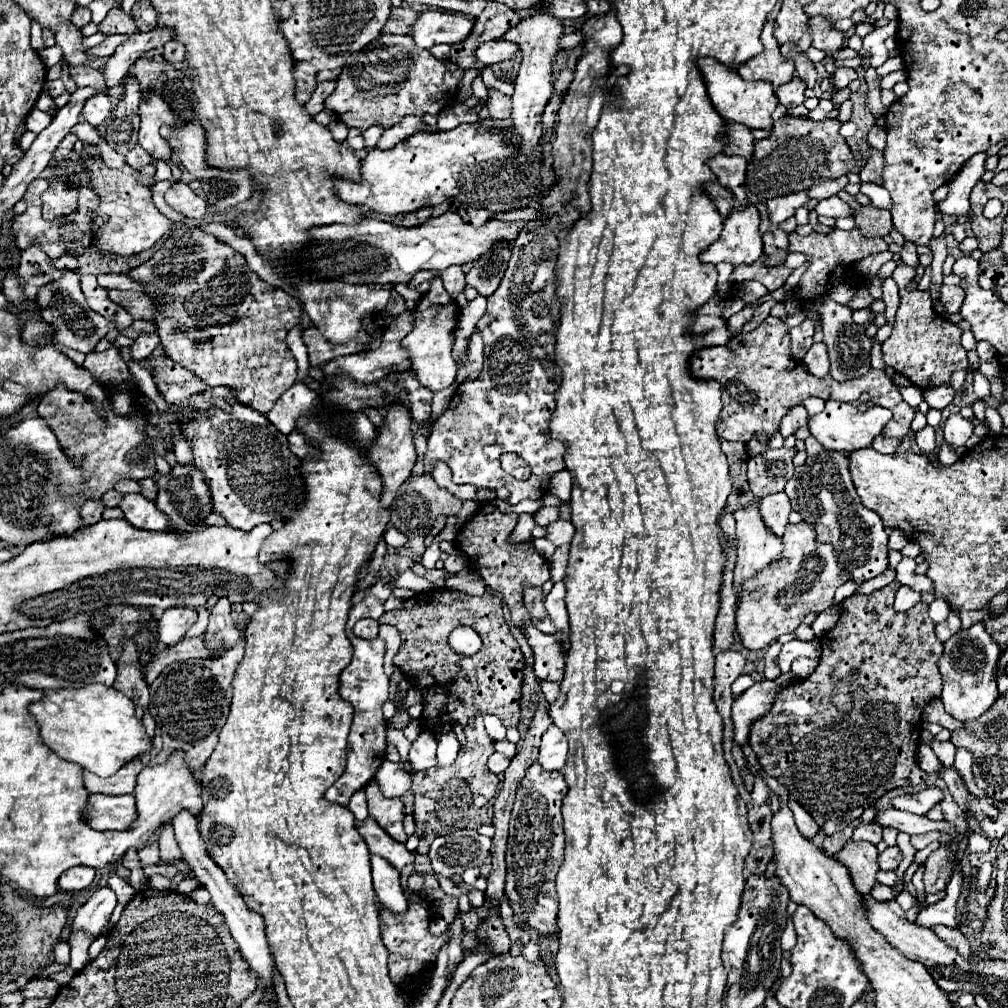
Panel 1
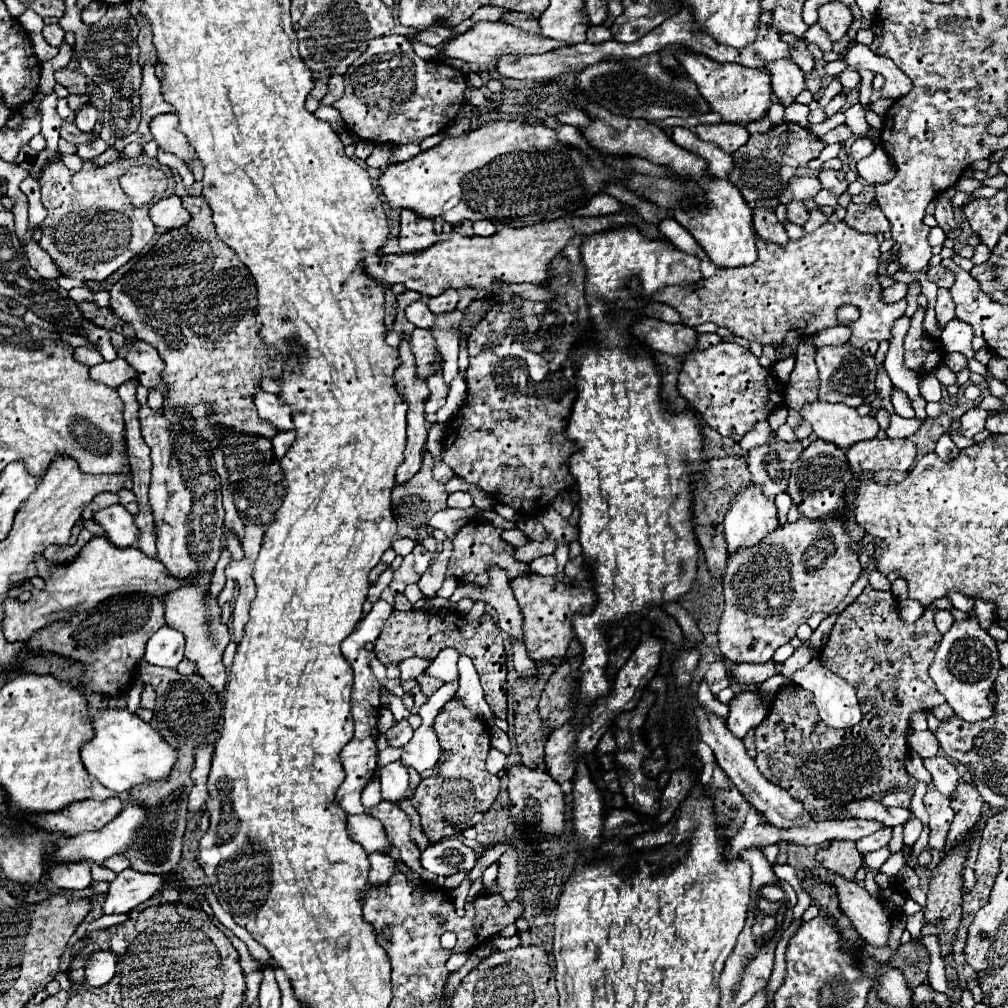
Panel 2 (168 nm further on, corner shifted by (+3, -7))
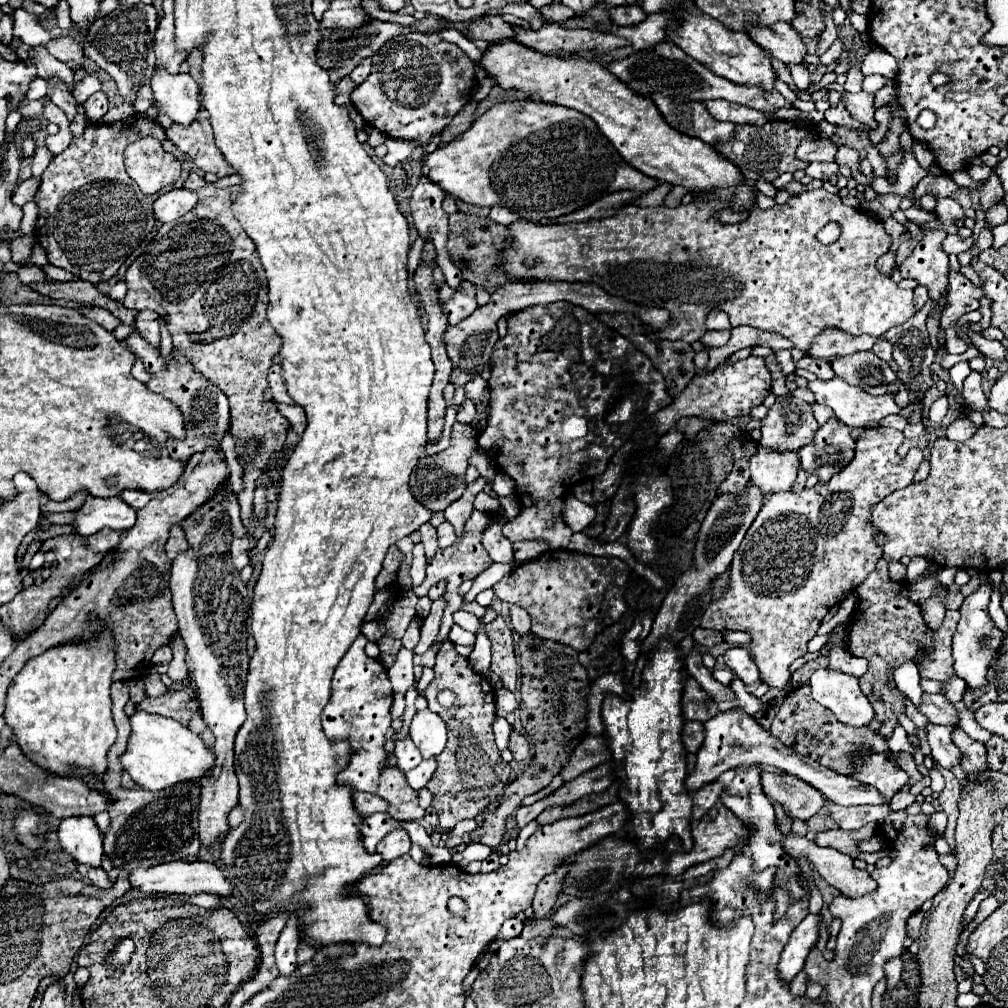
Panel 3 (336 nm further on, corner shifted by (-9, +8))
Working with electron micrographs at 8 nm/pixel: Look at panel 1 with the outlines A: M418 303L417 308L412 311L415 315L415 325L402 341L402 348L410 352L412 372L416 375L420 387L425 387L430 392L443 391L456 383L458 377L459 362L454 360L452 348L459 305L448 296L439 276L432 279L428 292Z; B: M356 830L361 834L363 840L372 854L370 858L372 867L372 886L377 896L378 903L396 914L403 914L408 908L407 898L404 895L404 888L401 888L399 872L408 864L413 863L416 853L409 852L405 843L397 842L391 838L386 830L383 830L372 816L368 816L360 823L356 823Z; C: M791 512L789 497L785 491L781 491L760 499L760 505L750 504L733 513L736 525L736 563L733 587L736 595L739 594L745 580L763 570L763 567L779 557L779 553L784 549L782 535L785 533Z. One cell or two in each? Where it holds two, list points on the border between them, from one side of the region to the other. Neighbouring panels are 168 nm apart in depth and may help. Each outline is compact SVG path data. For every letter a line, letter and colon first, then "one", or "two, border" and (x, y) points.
A: one
B: two, border (372, 855), (378, 854), (384, 857), (399, 871)
C: two, border (760, 505), (759, 510), (762, 521), (781, 537)

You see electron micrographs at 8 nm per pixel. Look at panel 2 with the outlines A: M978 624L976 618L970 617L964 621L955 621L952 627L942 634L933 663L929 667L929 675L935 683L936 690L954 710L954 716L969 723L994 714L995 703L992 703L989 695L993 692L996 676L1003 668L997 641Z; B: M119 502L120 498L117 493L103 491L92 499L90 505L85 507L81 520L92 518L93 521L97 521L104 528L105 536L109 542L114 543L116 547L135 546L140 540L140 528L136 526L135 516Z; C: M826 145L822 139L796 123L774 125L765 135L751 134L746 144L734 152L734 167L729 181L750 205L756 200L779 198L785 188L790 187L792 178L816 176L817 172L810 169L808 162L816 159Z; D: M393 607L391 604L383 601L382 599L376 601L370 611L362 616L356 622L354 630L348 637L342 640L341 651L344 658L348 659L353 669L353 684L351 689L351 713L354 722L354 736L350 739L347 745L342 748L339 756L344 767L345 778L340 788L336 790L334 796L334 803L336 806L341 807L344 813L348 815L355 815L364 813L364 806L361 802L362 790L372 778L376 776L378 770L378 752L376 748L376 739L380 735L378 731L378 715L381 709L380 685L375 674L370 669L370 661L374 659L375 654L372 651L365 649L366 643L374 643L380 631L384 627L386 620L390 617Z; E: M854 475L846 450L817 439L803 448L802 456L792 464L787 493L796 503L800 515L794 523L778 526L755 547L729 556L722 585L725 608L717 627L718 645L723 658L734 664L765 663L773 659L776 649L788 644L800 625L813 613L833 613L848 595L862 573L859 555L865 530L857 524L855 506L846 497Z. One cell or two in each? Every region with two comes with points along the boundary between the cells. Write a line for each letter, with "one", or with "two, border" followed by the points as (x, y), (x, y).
A: one
B: two, border (118, 502), (100, 508), (92, 517)
C: one
D: one
E: two, border (802, 516), (812, 520), (839, 517), (848, 535), (848, 546), (857, 556)

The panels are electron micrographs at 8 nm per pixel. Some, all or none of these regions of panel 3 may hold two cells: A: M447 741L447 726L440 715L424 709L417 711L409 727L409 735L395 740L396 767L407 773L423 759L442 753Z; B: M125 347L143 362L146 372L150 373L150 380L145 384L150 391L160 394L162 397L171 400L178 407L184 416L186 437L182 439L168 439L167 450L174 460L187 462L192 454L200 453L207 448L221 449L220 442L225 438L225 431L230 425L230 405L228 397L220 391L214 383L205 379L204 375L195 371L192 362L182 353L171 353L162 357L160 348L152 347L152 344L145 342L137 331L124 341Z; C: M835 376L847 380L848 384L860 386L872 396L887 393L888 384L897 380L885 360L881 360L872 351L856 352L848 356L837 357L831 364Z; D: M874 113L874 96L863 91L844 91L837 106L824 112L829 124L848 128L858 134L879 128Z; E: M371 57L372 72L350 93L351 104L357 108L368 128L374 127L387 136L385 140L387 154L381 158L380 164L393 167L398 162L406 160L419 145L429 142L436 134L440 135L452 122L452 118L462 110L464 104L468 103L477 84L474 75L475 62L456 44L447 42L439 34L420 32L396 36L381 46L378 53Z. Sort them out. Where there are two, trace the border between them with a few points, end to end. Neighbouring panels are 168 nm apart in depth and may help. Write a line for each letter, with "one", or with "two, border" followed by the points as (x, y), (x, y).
A: two, border (409, 735), (415, 747), (423, 758)
B: one
C: one
D: two, border (841, 100), (845, 109), (853, 118), (865, 123), (871, 129)
E: two, border (387, 137), (415, 140), (419, 144)

